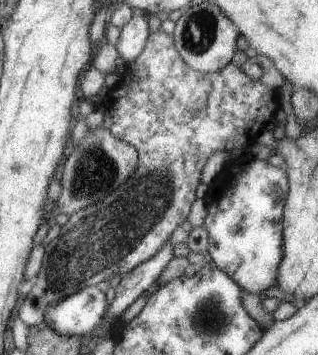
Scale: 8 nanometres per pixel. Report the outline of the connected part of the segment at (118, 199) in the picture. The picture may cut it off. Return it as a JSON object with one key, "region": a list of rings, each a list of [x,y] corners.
{"region":[[[162,29],[148,36],[142,53],[139,53],[138,57],[134,58],[134,61],[128,63],[126,69],[124,69],[121,74],[118,85],[108,91],[107,96],[104,98],[104,102],[105,104],[103,107],[106,110],[106,117],[101,121],[100,125],[109,128],[110,133],[115,135],[118,139],[131,143],[138,150],[139,164],[135,172],[122,183],[120,187],[117,187],[112,193],[109,193],[102,201],[86,206],[76,213],[73,213],[69,221],[61,227],[58,237],[54,237],[54,239],[46,245],[42,267],[34,279],[34,285],[31,291],[24,298],[24,303],[22,303],[18,310],[18,317],[20,317],[30,328],[38,322],[42,322],[46,309],[53,303],[60,301],[63,297],[80,291],[84,286],[94,286],[100,283],[100,281],[109,280],[111,277],[114,277],[114,275],[124,275],[132,271],[132,268],[152,258],[162,245],[165,244],[165,241],[171,237],[172,233],[174,233],[174,229],[187,220],[192,204],[196,199],[196,187],[201,183],[202,170],[208,163],[210,157],[217,151],[224,150],[232,152],[234,149],[239,149],[241,146],[248,147],[249,145],[257,143],[258,137],[260,137],[262,131],[265,130],[265,126],[268,125],[270,121],[275,121],[276,108],[278,107],[277,91],[263,83],[252,81],[243,72],[243,69],[234,65],[233,62],[225,65],[221,70],[212,73],[201,72],[189,66],[178,53],[174,45],[173,35],[165,33]]]}

